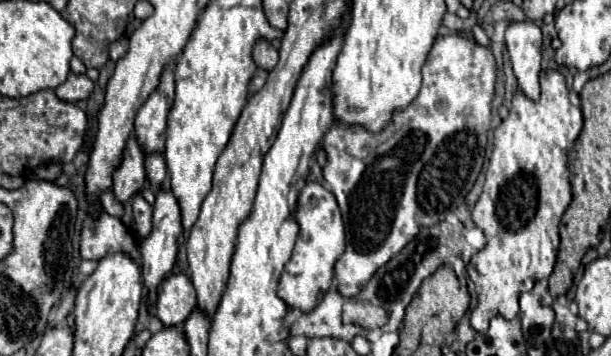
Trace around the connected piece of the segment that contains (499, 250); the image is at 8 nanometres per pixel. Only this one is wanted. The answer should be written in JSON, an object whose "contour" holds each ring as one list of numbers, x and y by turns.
{"contour":[[541,71,539,103,531,103,531,99,527,99,523,93,517,93,507,119,495,129,485,187,473,207,473,221,485,233,487,245,471,257,467,267,479,297,479,305,471,313,471,327,481,335,487,333,487,325,495,315,501,315,503,319,515,319,519,313,519,295,523,291,531,291,537,281,547,279,555,267,560,244,559,224,571,203,567,153,573,149,583,125,581,109,571,105,570,92,565,77,559,71]]}

